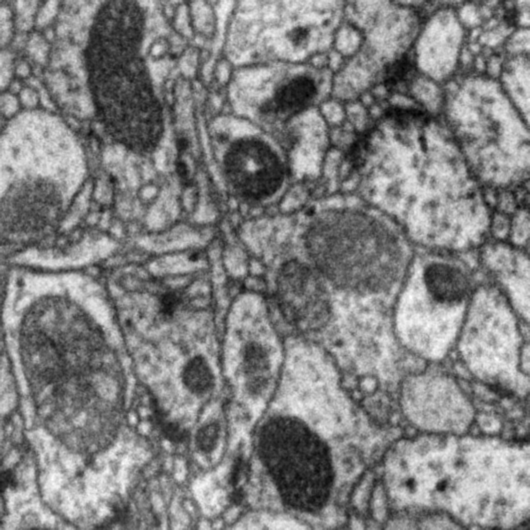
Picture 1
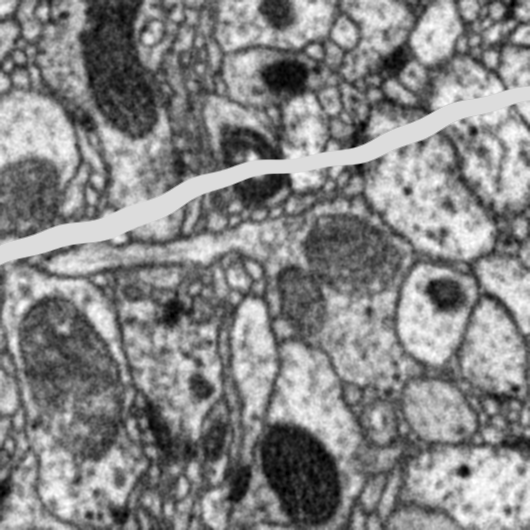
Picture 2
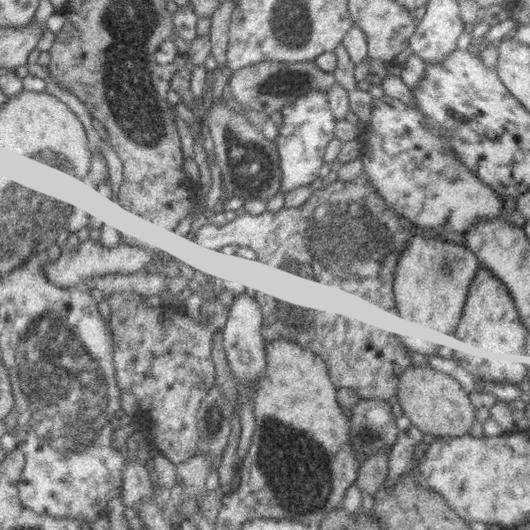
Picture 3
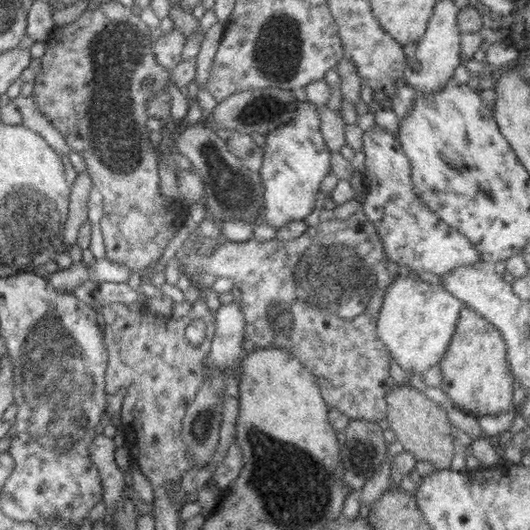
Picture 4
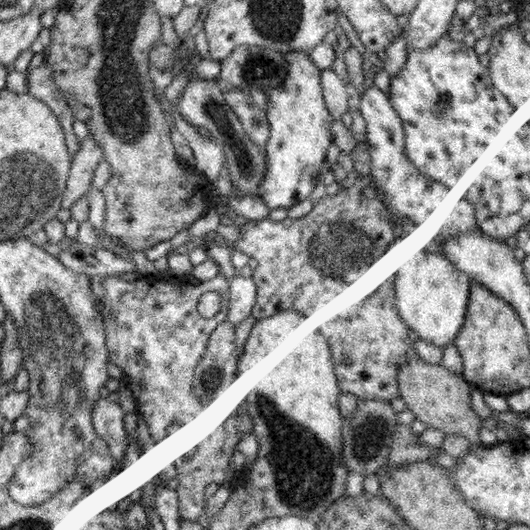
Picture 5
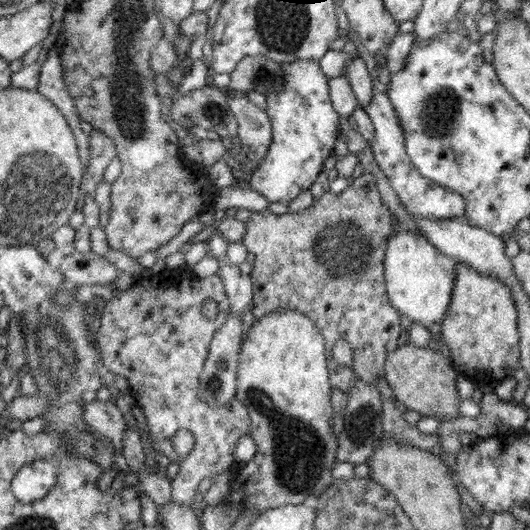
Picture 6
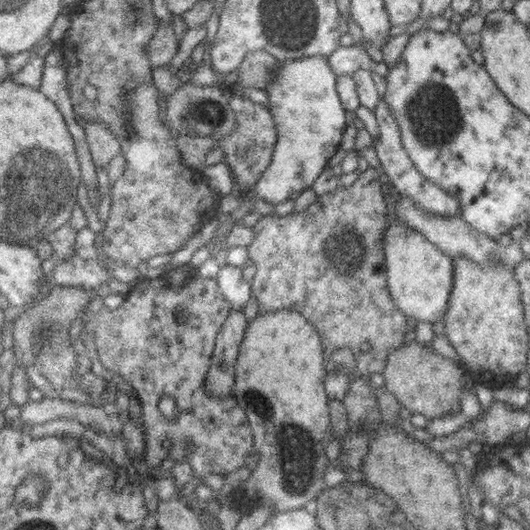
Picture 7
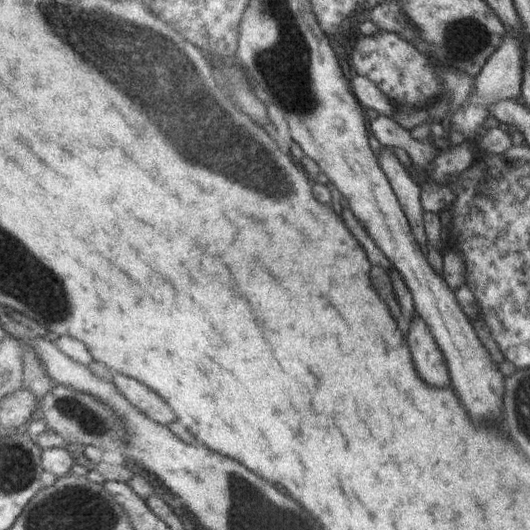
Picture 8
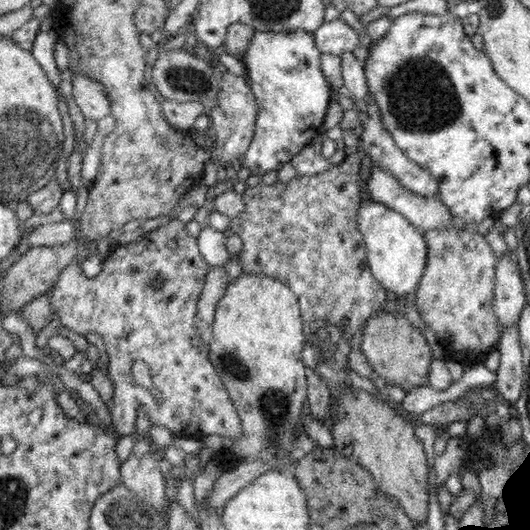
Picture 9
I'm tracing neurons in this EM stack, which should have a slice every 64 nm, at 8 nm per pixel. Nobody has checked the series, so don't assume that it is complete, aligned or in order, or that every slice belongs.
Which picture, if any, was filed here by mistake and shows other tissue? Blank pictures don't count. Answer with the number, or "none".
8

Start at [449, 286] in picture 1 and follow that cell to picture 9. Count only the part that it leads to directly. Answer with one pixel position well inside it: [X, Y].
[397, 252]

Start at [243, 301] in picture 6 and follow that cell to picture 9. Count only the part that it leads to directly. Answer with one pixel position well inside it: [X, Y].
[213, 244]

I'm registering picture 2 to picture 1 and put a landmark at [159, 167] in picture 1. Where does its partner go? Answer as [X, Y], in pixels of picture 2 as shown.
[155, 156]

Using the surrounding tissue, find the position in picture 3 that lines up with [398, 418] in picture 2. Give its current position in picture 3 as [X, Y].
[396, 414]

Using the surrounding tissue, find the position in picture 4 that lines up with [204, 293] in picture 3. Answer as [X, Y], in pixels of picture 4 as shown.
[192, 305]

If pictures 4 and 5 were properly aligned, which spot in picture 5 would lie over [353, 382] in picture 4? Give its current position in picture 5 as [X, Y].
[369, 360]

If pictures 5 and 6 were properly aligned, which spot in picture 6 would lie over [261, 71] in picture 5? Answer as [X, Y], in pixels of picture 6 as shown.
[267, 81]

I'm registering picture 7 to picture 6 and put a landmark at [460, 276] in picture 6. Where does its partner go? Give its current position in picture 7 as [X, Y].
[464, 277]

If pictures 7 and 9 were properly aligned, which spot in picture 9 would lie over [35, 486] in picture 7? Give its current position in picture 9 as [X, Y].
[5, 442]

